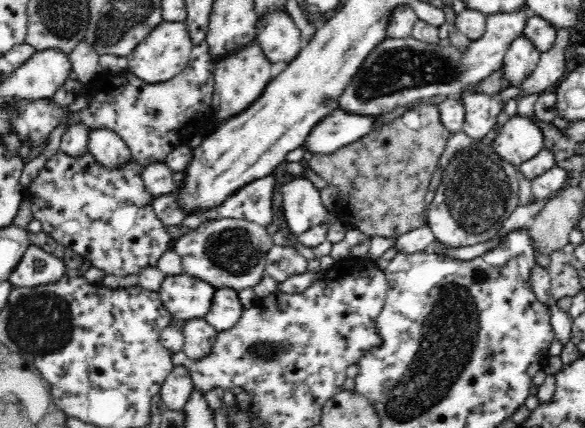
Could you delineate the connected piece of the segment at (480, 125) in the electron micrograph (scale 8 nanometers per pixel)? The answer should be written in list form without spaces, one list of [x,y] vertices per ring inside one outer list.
[[[466,94],[462,101],[466,111],[462,132],[469,139],[482,139],[487,133],[490,133],[491,126],[497,122],[497,115],[501,113],[501,101],[493,98],[493,95],[480,94]]]

